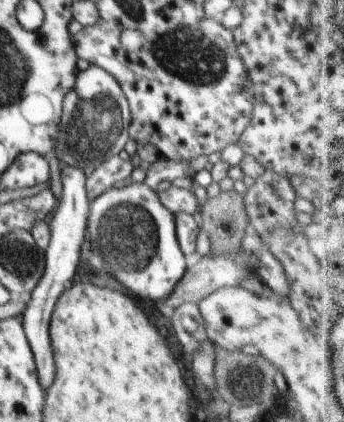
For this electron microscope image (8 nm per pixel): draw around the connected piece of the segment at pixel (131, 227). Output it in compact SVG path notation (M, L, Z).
M144 182L120 185L100 194L90 204L86 226L87 246L91 246L91 258L95 258L95 262L91 262L91 266L95 266L92 274L108 272L139 300L143 300L141 296L145 296L145 300L157 302L161 300L161 296L171 294L190 265L191 260L183 254L177 240L174 213L160 201L156 190Z

